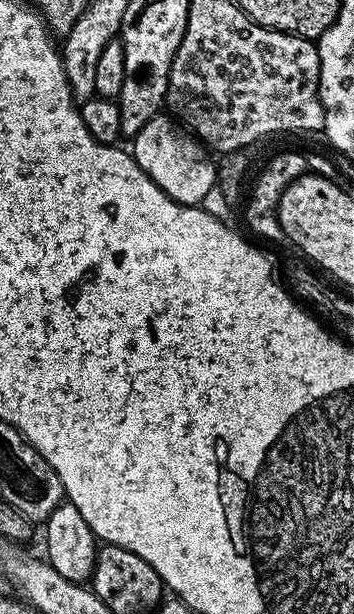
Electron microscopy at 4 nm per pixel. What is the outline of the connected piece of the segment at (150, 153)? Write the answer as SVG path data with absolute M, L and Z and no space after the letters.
M165 114L151 118L151 122L147 122L147 126L143 126L143 130L139 130L137 135L132 137L131 155L138 166L152 178L155 186L159 186L159 190L166 192L175 202L197 206L209 191L214 191L217 164L209 161L210 153L206 145L179 124L177 128L176 123L178 124L176 119Z

